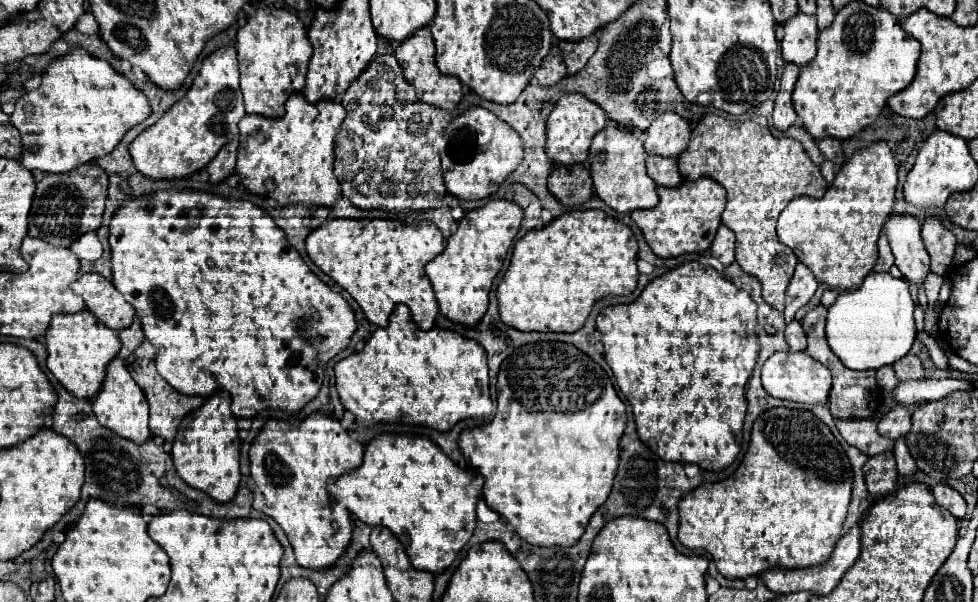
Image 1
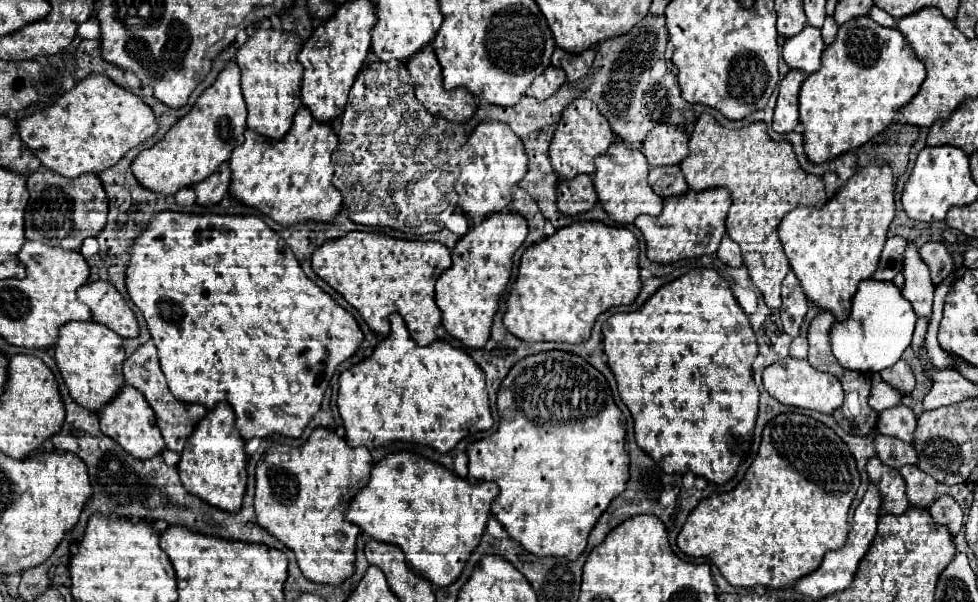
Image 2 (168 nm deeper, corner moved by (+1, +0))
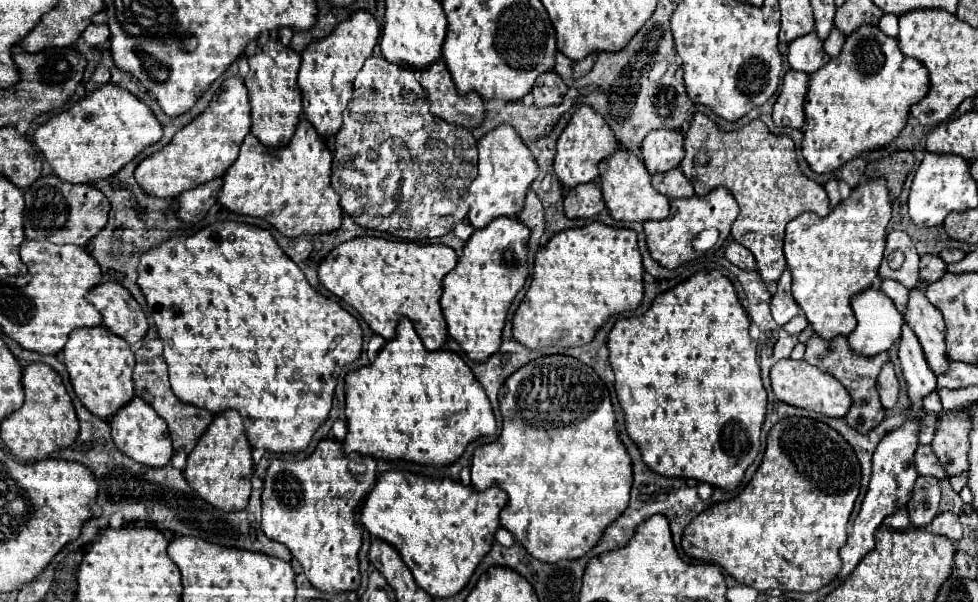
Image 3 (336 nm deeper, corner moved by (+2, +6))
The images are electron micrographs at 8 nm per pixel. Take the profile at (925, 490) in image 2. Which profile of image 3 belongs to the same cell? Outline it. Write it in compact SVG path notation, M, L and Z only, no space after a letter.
M920 475L908 499L908 515L914 527L926 527L938 513L940 481L936 477Z

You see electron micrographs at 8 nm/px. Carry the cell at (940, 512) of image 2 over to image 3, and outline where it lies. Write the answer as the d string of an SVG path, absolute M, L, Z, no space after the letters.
M952 511L938 513L938 517L934 517L934 521L930 523L930 529L932 529L932 533L946 535L952 541L958 541L962 537L962 527L960 527L958 515Z

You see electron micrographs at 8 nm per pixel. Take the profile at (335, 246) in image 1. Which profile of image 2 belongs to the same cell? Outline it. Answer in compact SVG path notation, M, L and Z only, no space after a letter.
M351 231L345 237L327 241L323 247L319 247L319 251L313 253L311 263L313 263L313 271L325 283L329 283L339 295L343 295L345 301L361 313L361 317L365 319L369 329L379 333L381 337L389 335L389 315L399 313L405 319L413 339L419 345L429 345L435 339L439 339L437 327L441 325L441 311L435 303L435 281L447 267L451 267L451 253L445 245L431 243L431 241L391 239L381 233Z

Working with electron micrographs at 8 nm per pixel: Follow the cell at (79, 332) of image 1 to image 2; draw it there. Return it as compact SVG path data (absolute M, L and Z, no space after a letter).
M75 321L59 329L59 341L55 345L55 361L65 379L69 395L83 409L101 411L125 385L123 361L127 359L123 339L95 321Z

